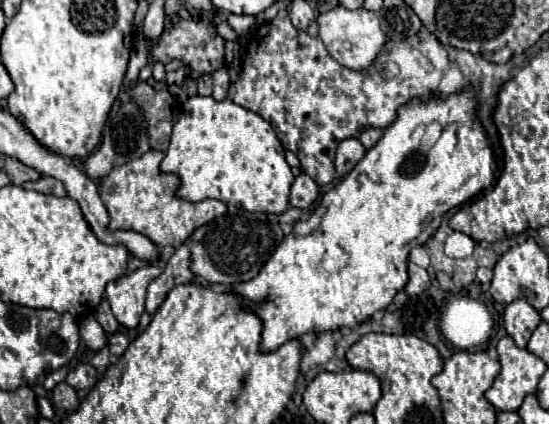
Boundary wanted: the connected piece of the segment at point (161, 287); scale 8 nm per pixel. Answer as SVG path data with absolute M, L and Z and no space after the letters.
M182 244L174 256L166 262L164 272L150 282L148 286L148 296L146 296L146 312L154 314L158 306L164 302L166 294L178 286L178 284L188 284L194 280L194 274L190 270L190 252L188 246Z

